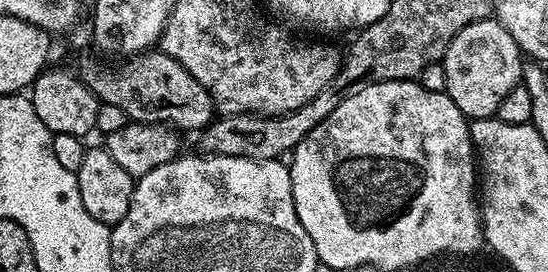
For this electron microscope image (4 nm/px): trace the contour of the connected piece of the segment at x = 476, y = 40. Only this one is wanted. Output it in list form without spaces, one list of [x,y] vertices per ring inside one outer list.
[[[496,18],[476,19],[473,23],[466,25],[449,42],[449,46],[443,52],[446,73],[444,92],[451,97],[451,101],[455,101],[455,105],[459,105],[459,109],[465,114],[466,119],[470,121],[492,119],[496,116],[503,97],[507,97],[507,93],[522,82],[521,58],[523,58],[521,46],[515,41],[515,37],[511,37],[511,33],[507,33],[505,26],[497,22]]]

